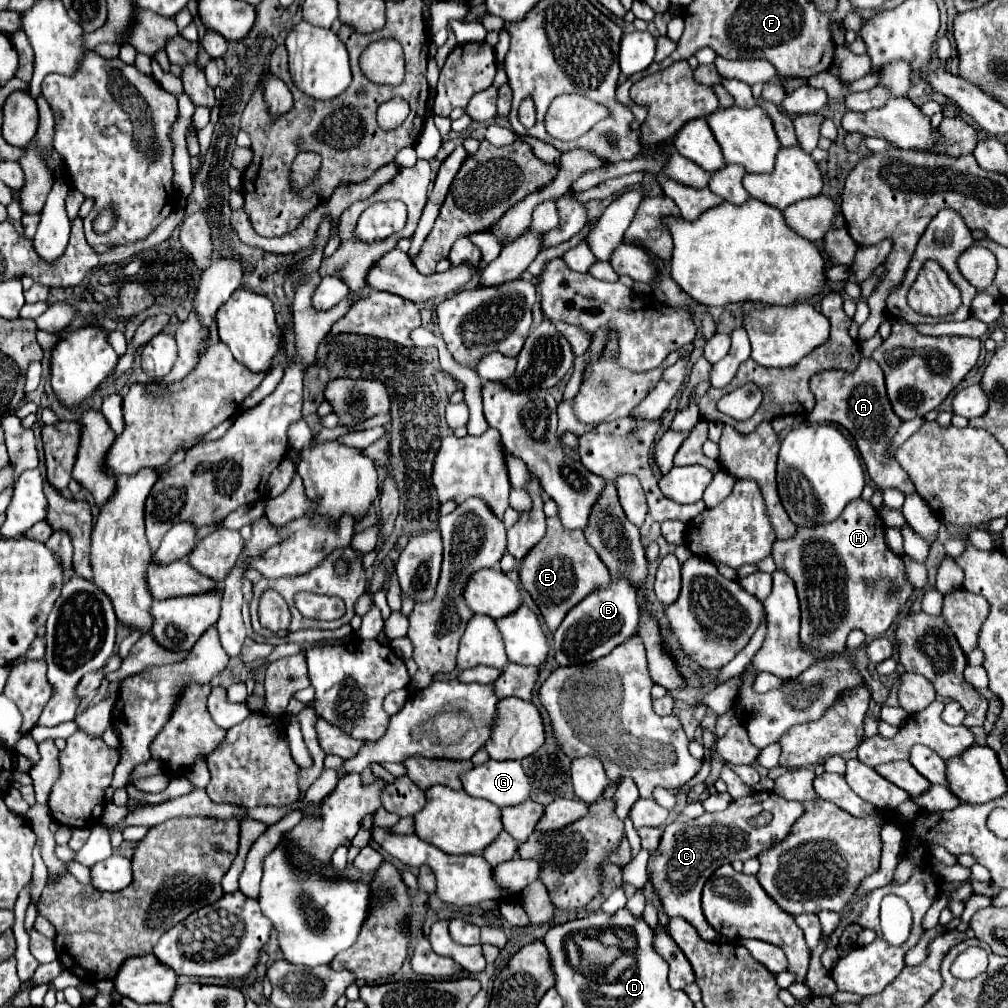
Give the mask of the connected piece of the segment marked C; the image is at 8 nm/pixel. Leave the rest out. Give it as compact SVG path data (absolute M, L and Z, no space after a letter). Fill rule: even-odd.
M754 792L746 798L734 800L724 812L714 812L708 814L704 812L700 818L694 820L674 820L664 828L660 846L656 854L650 856L648 860L648 874L650 874L650 884L654 886L654 894L660 898L664 914L668 918L684 918L688 924L692 924L702 940L714 942L718 934L708 926L698 892L702 892L706 880L714 874L716 868L722 864L732 864L734 860L748 860L760 854L760 850L766 850L768 846L776 844L784 834L788 834L792 822L802 814L802 806L798 802L788 802L780 798L776 792ZM768 810L774 814L774 820L760 828L754 830L748 826L748 818L756 816L758 812Z

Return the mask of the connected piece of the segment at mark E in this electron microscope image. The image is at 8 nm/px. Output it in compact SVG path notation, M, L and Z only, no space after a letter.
M556 516L546 518L546 524L548 528L544 538L520 560L518 576L524 590L528 590L528 594L540 608L548 630L556 632L570 608L574 608L594 590L602 590L610 584L610 574L600 562L598 554L588 546L584 534L568 534L568 530L560 526L560 520Z

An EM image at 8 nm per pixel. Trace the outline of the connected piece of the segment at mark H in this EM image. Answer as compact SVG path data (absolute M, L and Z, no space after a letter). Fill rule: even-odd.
M862 498L852 500L834 522L798 528L792 538L774 540L772 558L796 584L802 610L800 640L826 654L842 652L846 636L856 628L868 638L882 636L914 590L904 578L902 560L886 546L878 512ZM866 580L878 580L878 588L868 590Z

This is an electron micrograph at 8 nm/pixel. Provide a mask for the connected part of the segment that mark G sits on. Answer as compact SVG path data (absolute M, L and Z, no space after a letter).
M488 760L460 774L462 788L470 796L490 800L492 804L516 806L528 798L528 778L518 760Z

